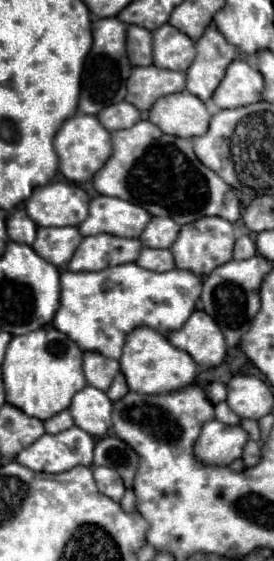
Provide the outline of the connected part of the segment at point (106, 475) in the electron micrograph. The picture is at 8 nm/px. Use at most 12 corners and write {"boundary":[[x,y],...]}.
{"boundary":[[92,468],[98,490],[114,502],[124,496],[124,484],[112,468]]}

